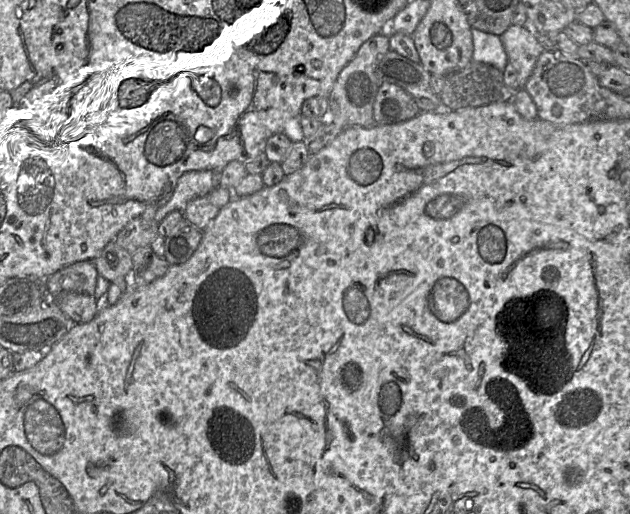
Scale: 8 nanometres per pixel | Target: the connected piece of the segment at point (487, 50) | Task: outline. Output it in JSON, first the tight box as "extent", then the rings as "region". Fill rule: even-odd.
{"extent":[471,27,508,72],"region":[[[471,27],[471,33],[473,38],[472,60],[490,64],[503,72],[508,63],[508,56],[500,36],[473,27]]]}

